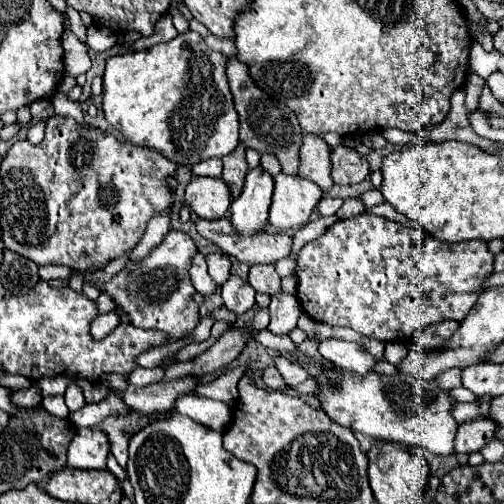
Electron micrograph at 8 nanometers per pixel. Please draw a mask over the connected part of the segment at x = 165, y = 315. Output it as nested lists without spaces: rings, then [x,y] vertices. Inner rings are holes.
[[[171,230],[163,238],[163,242],[139,264],[123,268],[109,284],[99,286],[103,292],[111,294],[119,302],[119,308],[131,318],[131,324],[137,328],[153,328],[153,330],[165,330],[173,340],[179,340],[187,336],[199,322],[199,306],[191,300],[195,294],[191,280],[189,280],[189,268],[197,254],[195,240],[185,234]],[[125,290],[129,304],[125,300]]]

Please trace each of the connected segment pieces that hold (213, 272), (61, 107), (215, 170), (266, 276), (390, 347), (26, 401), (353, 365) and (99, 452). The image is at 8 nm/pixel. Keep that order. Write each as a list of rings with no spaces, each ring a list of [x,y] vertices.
[[[213,252],[207,254],[207,264],[209,264],[209,276],[219,286],[223,286],[223,282],[227,282],[227,278],[231,276],[231,260],[223,252]]]
[[[58,92],[52,100],[55,114],[63,117],[71,117],[75,119],[78,124],[81,124],[81,126],[85,126],[80,102],[69,100],[64,94],[65,93]]]
[[[217,158],[203,160],[203,162],[195,164],[191,168],[191,172],[193,172],[193,176],[213,176],[213,178],[217,178],[217,176],[221,176],[221,160],[217,160]]]
[[[251,266],[249,270],[249,284],[261,292],[261,294],[267,294],[267,296],[277,296],[281,294],[281,278],[279,274],[275,272],[273,266]]]
[[[387,342],[384,358],[388,362],[397,365],[405,358],[407,351],[408,347],[403,342]]]
[[[35,386],[27,388],[27,390],[17,390],[11,394],[11,402],[15,402],[15,406],[25,406],[25,408],[33,408],[39,406],[41,402],[41,394]]]
[[[325,340],[319,344],[319,352],[325,360],[333,362],[339,368],[351,370],[355,374],[369,374],[379,362],[379,358],[375,358],[373,354],[367,354],[367,348],[357,342]]]
[[[81,428],[81,430],[77,432],[77,436],[73,438],[71,446],[69,446],[69,452],[67,452],[67,464],[69,464],[71,468],[103,470],[103,468],[107,468],[107,466],[105,466],[107,456],[109,456],[109,438],[107,438],[107,434],[103,434],[101,430]]]

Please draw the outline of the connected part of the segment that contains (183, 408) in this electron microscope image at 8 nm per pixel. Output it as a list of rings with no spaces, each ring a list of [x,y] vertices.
[[[187,394],[181,396],[175,402],[175,412],[193,418],[195,422],[221,432],[227,430],[227,422],[231,422],[231,406],[217,402],[217,400],[209,400],[209,398],[199,398],[195,394]]]

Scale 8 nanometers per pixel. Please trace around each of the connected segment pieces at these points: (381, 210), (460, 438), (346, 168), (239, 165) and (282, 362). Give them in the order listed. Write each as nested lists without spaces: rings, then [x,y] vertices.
[[[377,204],[377,206],[371,206],[371,208],[367,208],[365,212],[367,212],[367,214],[371,212],[371,214],[387,216],[387,218],[391,218],[391,220],[397,220],[397,222],[403,222],[403,224],[407,224],[407,226],[411,226],[411,228],[419,228],[419,226],[415,226],[411,220],[407,220],[403,214],[397,214],[395,210],[391,210],[391,206],[389,206],[389,204]]]
[[[475,418],[469,422],[459,424],[457,436],[455,436],[455,452],[461,454],[473,454],[479,452],[485,444],[489,444],[495,438],[497,426],[489,418]]]
[[[349,146],[333,148],[331,150],[331,162],[333,162],[331,178],[335,180],[335,184],[347,184],[347,186],[359,184],[369,174],[367,160],[363,156],[359,156]]]
[[[239,144],[231,154],[223,156],[223,180],[231,190],[233,198],[239,198],[243,190],[243,182],[247,176],[247,162],[245,162],[245,148]]]
[[[279,356],[275,360],[275,368],[281,372],[281,376],[285,378],[287,386],[291,386],[291,388],[299,386],[301,382],[305,382],[309,378],[309,372],[303,366],[299,366],[299,364],[291,362],[289,358],[283,358],[283,356]]]

